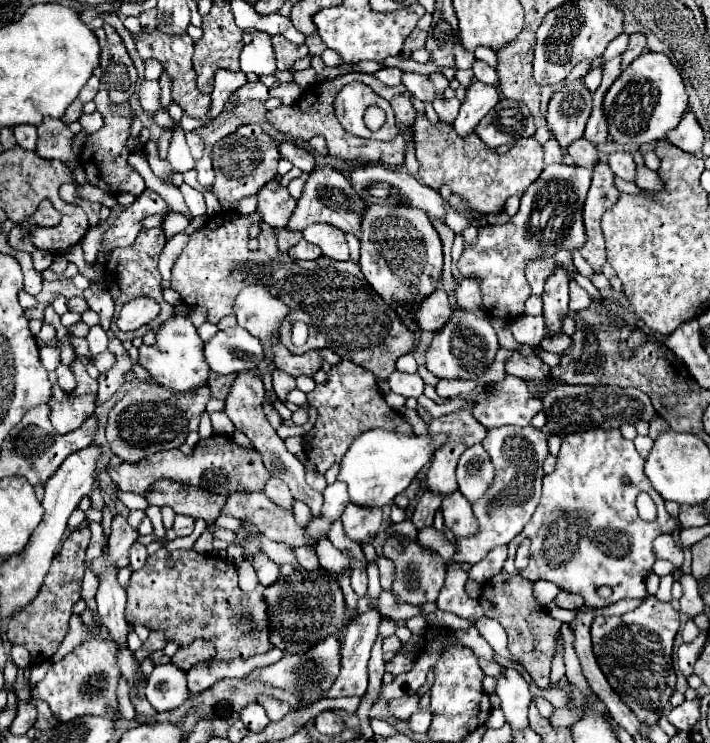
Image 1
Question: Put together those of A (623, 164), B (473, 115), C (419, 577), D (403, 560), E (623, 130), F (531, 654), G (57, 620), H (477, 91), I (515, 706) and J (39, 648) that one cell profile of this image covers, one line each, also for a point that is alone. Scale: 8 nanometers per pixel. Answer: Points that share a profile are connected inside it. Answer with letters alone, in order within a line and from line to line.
A
B H
C D
E
F
G J
I

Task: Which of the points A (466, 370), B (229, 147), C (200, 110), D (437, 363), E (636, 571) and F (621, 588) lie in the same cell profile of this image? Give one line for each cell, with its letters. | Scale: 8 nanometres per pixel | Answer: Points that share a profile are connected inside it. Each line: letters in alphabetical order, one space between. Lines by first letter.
A D
B
C
E F

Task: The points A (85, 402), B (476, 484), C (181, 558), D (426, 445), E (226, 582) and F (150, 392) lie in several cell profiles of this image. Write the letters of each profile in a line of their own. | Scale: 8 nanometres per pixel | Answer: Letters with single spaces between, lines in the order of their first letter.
A
B
C E
D
F

